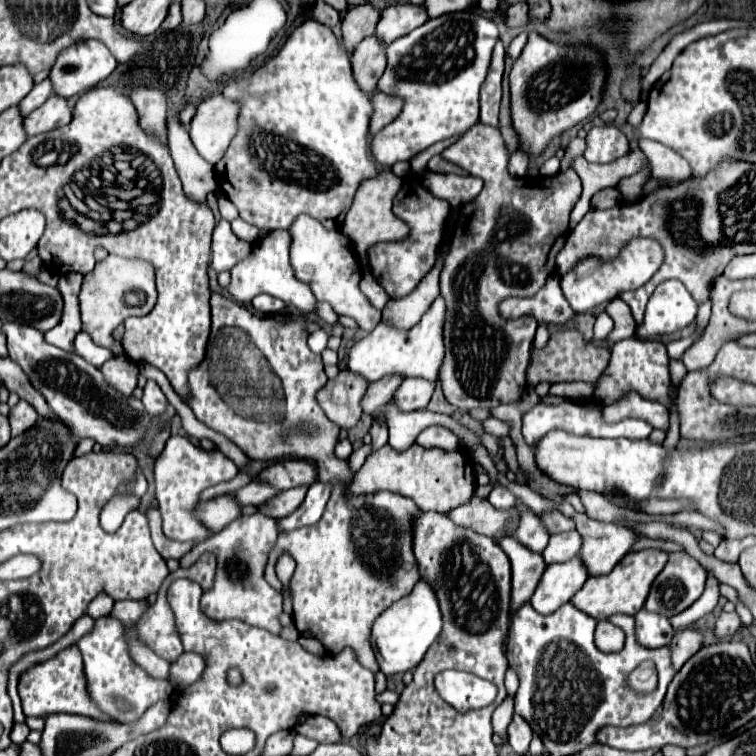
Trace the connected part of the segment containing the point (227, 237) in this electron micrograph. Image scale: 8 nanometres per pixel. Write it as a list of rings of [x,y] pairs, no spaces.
[[[226,219],[216,223],[216,229],[212,233],[212,267],[216,271],[230,271],[238,261],[246,259],[250,255],[252,243],[240,241]]]

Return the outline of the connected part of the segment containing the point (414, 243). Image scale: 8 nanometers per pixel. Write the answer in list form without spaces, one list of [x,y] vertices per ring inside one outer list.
[[[410,175],[404,179],[404,187],[398,191],[392,209],[394,215],[410,227],[410,233],[406,239],[400,241],[372,245],[368,253],[368,269],[374,279],[386,289],[386,293],[392,299],[398,299],[412,293],[422,281],[422,277],[426,277],[426,273],[432,269],[436,261],[436,247],[440,243],[450,205],[442,199],[436,199],[428,189],[424,189],[420,177]]]

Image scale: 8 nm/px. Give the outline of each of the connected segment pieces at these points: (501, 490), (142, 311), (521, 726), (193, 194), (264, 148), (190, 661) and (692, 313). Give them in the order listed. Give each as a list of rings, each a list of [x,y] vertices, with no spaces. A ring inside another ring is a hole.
[[[496,485],[496,487],[492,489],[488,501],[490,501],[496,509],[510,509],[510,507],[514,507],[516,497],[514,497],[514,493],[508,491],[508,487],[504,487],[504,485]]]
[[[108,255],[98,261],[94,271],[84,275],[80,289],[80,313],[82,313],[82,331],[108,347],[112,353],[120,355],[124,349],[112,337],[112,331],[132,315],[146,315],[156,305],[156,285],[154,285],[154,267],[142,259],[122,259],[118,255]]]
[[[514,715],[510,727],[508,727],[508,743],[512,745],[512,749],[520,755],[528,753],[528,745],[532,739],[532,729],[530,725],[526,725],[526,721],[520,715]]]
[[[168,119],[168,147],[186,195],[192,201],[206,203],[206,195],[218,189],[214,167],[198,155],[188,131],[176,119]]]
[[[308,19],[304,21],[300,27],[296,27],[292,31],[292,35],[286,39],[284,47],[280,49],[280,53],[276,57],[272,57],[268,63],[264,63],[260,69],[256,69],[250,77],[242,77],[242,79],[236,79],[236,81],[228,81],[224,85],[224,91],[222,95],[230,101],[236,101],[240,105],[240,113],[238,113],[238,131],[224,155],[224,163],[226,163],[226,169],[224,169],[224,179],[232,185],[232,189],[226,193],[226,197],[238,207],[240,211],[240,217],[246,221],[246,223],[252,223],[256,225],[258,229],[262,227],[268,227],[268,229],[288,229],[292,225],[292,221],[300,215],[300,213],[308,213],[312,215],[314,219],[318,219],[320,223],[326,223],[328,219],[334,221],[336,227],[342,225],[344,221],[344,215],[346,211],[350,209],[352,205],[352,199],[354,199],[354,193],[360,185],[360,181],[364,179],[370,179],[370,177],[376,177],[378,171],[376,171],[376,163],[370,155],[370,147],[368,147],[368,123],[370,123],[370,113],[372,113],[372,105],[370,105],[370,97],[366,93],[360,91],[360,87],[356,85],[354,77],[352,77],[352,65],[350,65],[350,57],[348,53],[342,49],[342,45],[338,43],[336,35],[332,33],[330,27],[314,21],[314,19]]]
[[[182,653],[178,661],[170,663],[170,677],[168,681],[174,689],[184,689],[192,685],[204,671],[204,659],[198,653]]]
[[[664,281],[656,287],[652,293],[648,307],[646,307],[646,317],[644,323],[636,329],[636,335],[656,339],[662,335],[676,335],[696,319],[698,305],[690,297],[690,303],[686,303],[686,287],[676,281]]]

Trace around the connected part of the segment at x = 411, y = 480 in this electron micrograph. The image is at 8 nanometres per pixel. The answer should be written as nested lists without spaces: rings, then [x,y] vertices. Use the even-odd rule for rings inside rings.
[[[384,445],[378,451],[372,451],[366,457],[362,469],[354,475],[354,493],[376,493],[376,491],[392,491],[404,497],[410,497],[418,509],[422,511],[440,511],[448,513],[458,505],[466,505],[476,489],[476,475],[472,471],[472,461],[462,451],[444,453],[440,449],[424,449],[420,445],[412,445],[404,453],[396,453],[390,445]]]

